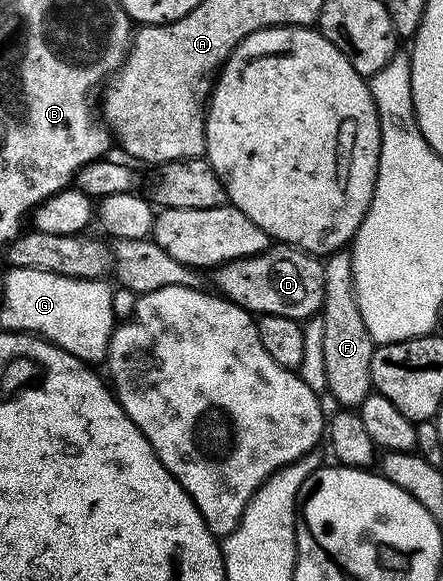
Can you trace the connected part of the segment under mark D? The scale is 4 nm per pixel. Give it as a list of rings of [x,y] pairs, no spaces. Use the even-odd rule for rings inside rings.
[[[270,246],[256,256],[228,260],[216,269],[216,291],[254,314],[285,316],[305,322],[321,310],[325,266],[314,253],[296,246]],[[277,247],[277,248],[276,248]]]

